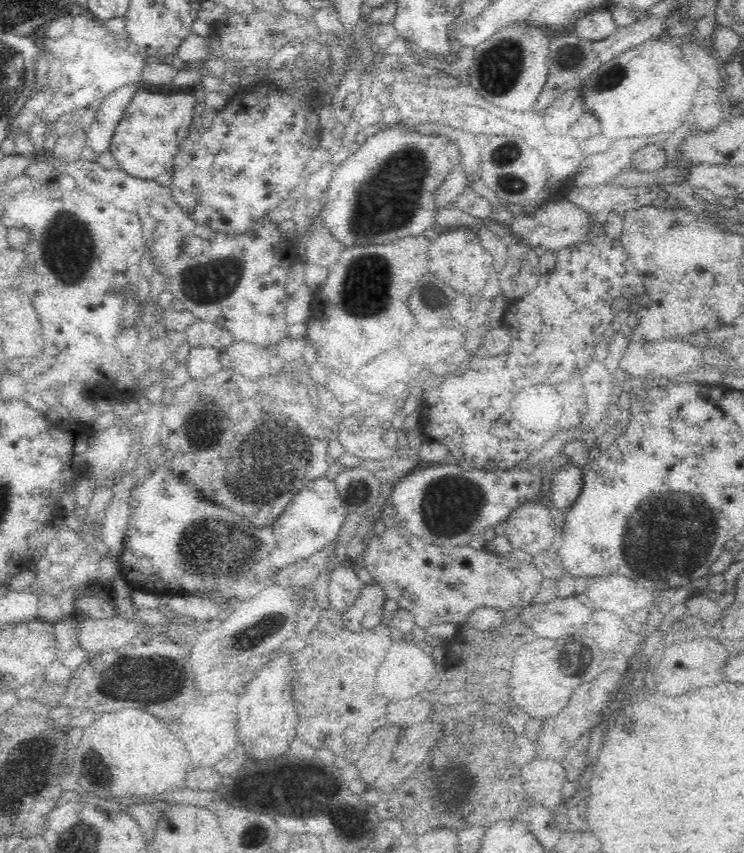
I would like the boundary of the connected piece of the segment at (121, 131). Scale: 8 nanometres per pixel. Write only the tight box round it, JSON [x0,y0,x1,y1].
[109,86,200,179]

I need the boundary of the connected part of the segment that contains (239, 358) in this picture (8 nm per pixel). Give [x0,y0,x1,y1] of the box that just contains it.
[225,340,280,377]

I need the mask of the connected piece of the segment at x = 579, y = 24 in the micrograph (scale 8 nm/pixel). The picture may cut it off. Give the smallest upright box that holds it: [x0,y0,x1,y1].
[569,8,617,41]

